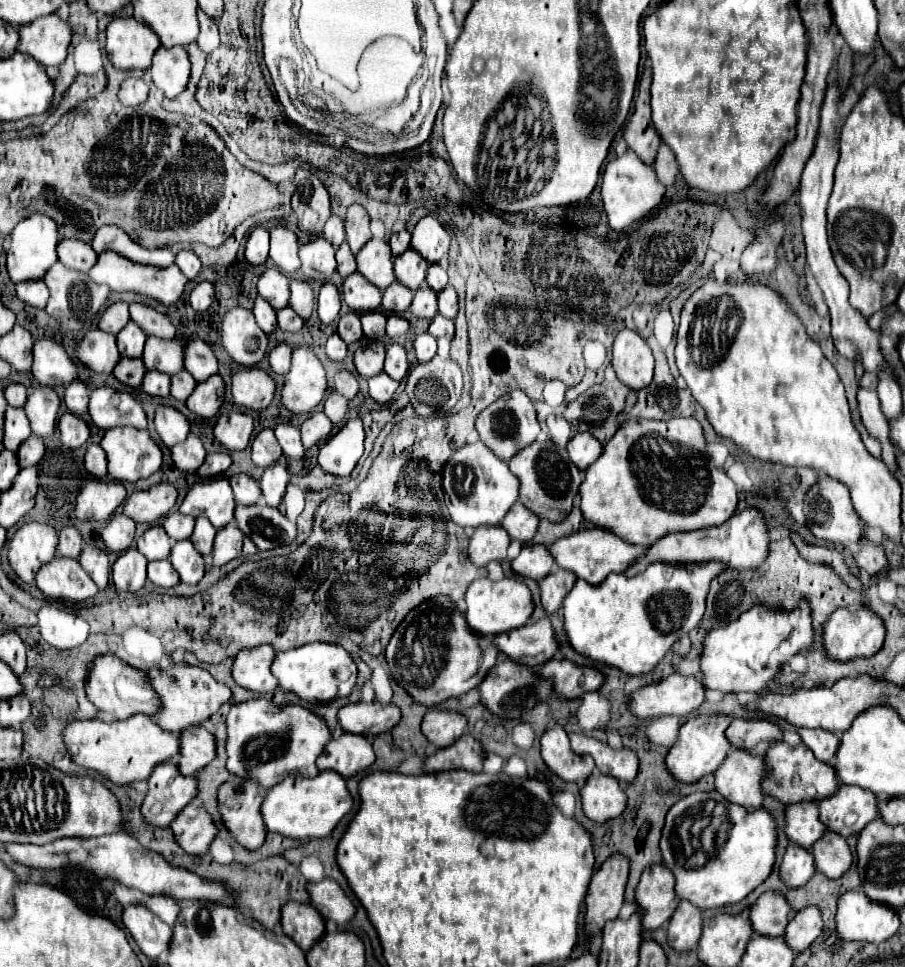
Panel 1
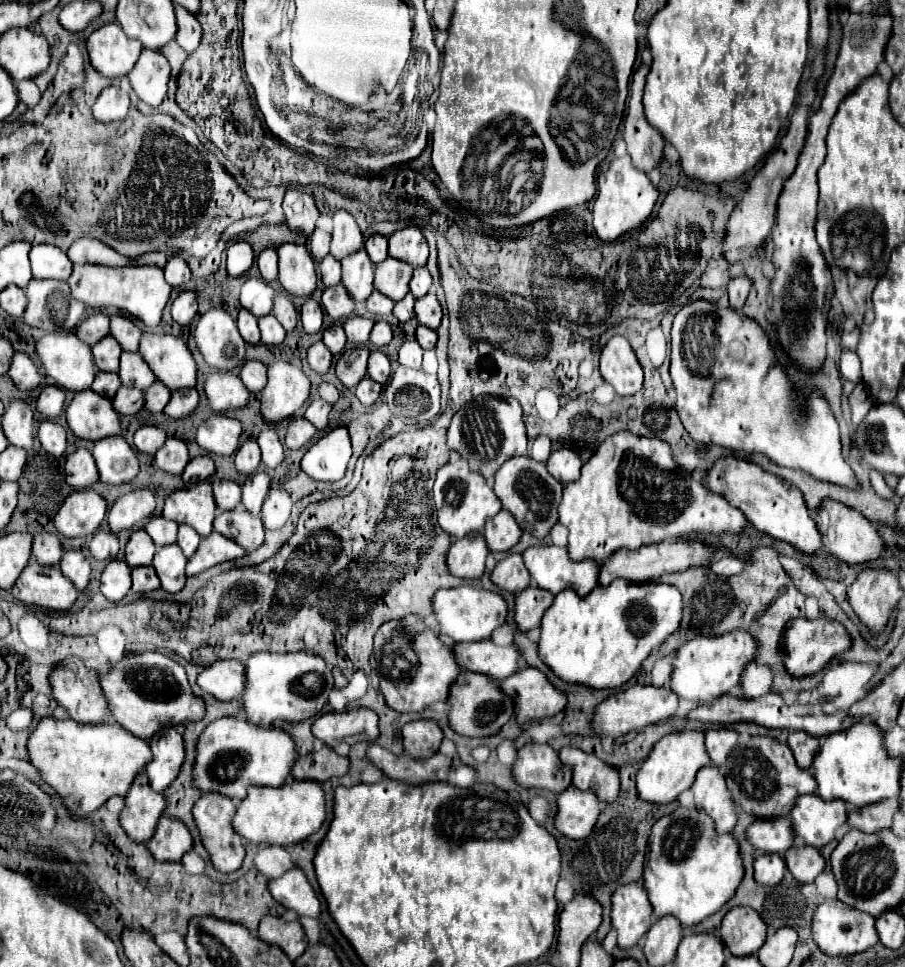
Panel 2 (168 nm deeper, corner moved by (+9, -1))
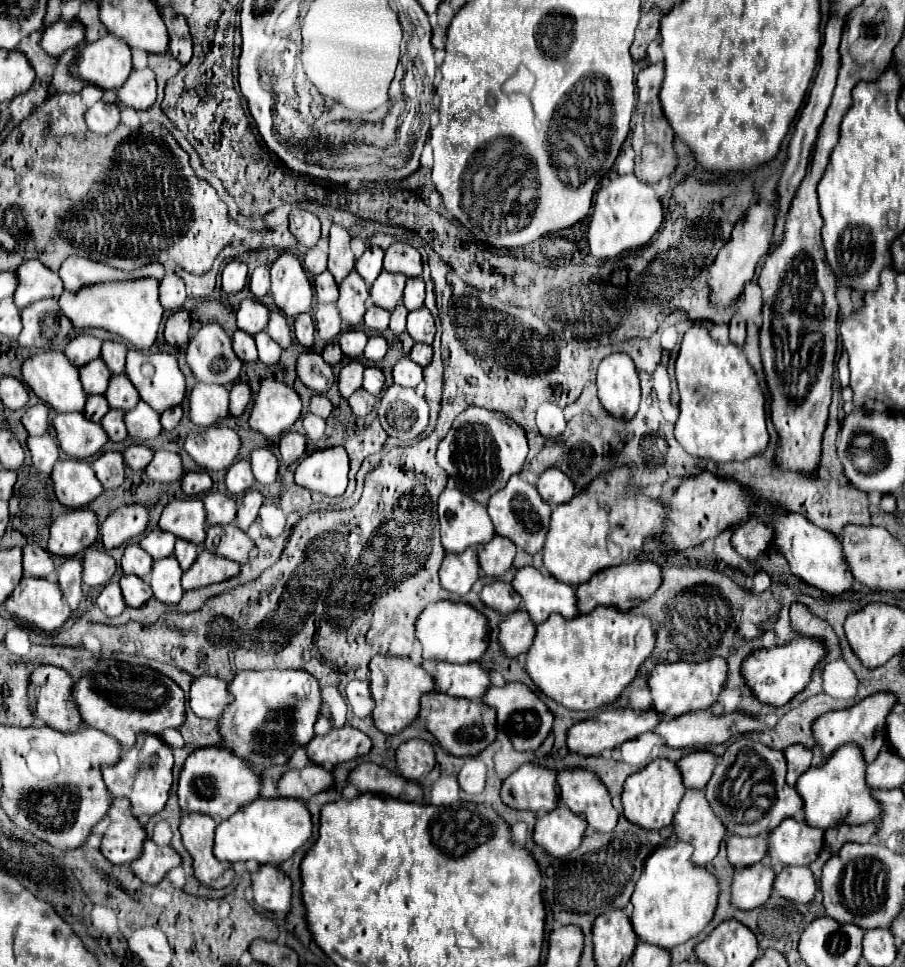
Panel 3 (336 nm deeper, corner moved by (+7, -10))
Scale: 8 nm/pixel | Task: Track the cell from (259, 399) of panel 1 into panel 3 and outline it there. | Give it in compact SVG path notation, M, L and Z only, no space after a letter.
M197 383L189 391L189 419L195 425L211 427L219 421L227 419L227 403L229 391L219 385L203 385Z

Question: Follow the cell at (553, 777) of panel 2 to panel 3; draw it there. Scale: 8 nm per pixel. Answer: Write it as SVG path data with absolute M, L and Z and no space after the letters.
M525 763L503 781L501 801L511 809L527 809L537 815L549 813L559 803L555 775L553 769Z

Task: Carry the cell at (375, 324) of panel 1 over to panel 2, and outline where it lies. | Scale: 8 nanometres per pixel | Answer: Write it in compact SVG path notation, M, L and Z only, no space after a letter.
M353 316L353 318L347 318L343 322L343 328L345 328L345 334L347 334L347 342L359 346L359 344L369 342L369 334L373 330L373 320L371 318Z

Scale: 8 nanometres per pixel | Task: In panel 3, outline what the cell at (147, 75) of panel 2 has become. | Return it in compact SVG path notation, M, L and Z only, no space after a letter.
M151 69L131 71L127 81L117 89L117 99L125 107L133 107L137 111L149 109L157 97L157 83Z

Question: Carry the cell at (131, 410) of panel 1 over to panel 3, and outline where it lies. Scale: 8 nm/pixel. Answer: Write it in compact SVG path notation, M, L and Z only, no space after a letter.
M83 413L75 415L55 415L53 429L57 433L59 447L65 455L87 459L103 449L107 443L107 435L103 435L103 429L99 423L91 423L89 419L83 419Z

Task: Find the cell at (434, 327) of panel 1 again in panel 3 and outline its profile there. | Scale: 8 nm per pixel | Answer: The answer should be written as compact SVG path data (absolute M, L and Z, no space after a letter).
M415 343L413 345L413 349L411 349L411 359L417 363L417 365L421 365L421 367L427 367L429 363L431 363L431 355L433 355L433 351L431 351L431 345L423 345L423 343Z

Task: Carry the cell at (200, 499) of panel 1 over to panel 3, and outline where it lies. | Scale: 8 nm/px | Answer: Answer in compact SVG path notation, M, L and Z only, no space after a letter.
M201 499L171 501L159 519L163 531L173 533L179 539L203 545L205 539L205 509Z

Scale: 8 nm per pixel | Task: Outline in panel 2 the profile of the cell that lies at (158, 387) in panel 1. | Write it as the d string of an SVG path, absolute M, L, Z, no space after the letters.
M121 386L113 398L119 414L137 414L145 404L145 390L135 386Z

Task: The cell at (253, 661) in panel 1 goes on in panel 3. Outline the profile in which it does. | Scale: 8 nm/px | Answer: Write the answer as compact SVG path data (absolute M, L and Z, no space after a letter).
M209 675L193 679L189 707L197 717L219 719L227 703L231 703L231 695L227 695L227 683L223 683L223 679L213 679Z

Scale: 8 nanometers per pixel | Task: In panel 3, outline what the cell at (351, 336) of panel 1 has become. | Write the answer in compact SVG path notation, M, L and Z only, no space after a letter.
M337 341L327 343L321 355L323 355L323 359L325 359L329 365L337 365L337 363L343 359L343 353L339 351L339 343L337 343Z

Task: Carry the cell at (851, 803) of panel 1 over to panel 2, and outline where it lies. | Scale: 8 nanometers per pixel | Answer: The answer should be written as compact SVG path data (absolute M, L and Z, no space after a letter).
M807 794L797 798L791 822L799 840L821 848L835 840L837 828L847 822L847 804L841 798L829 802L817 794Z

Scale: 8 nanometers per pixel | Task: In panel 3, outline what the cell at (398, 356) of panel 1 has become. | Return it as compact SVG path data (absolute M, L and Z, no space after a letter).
M369 365L365 369L365 375L363 375L363 389L369 391L371 395L379 395L381 389L383 389L383 383L385 383L383 371L375 365Z

